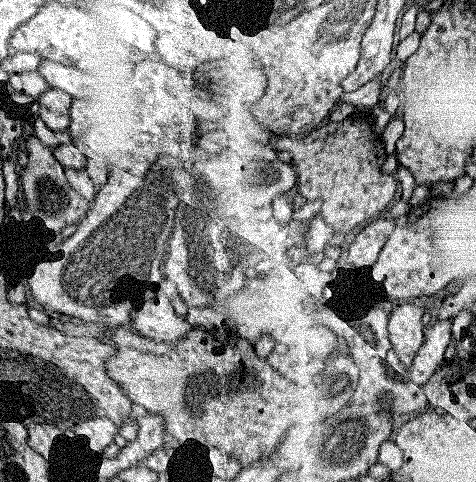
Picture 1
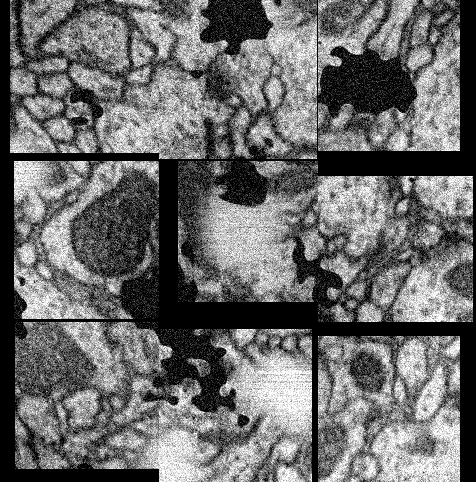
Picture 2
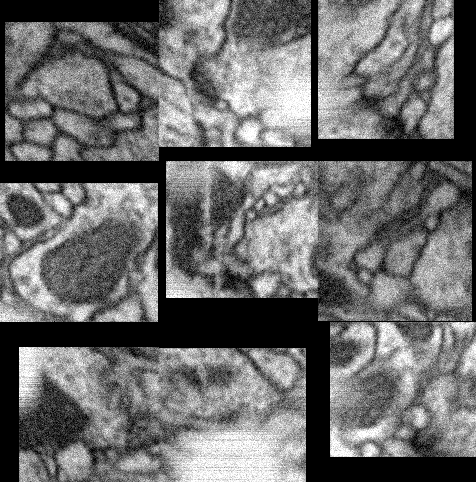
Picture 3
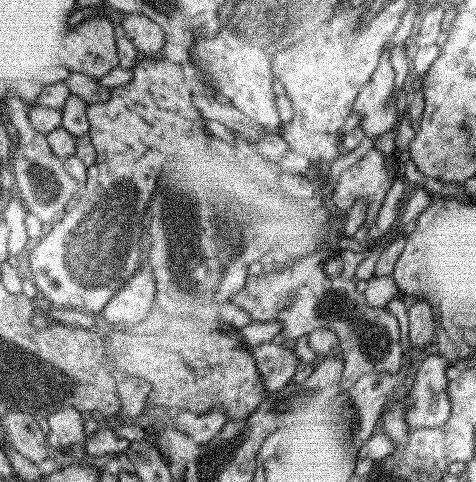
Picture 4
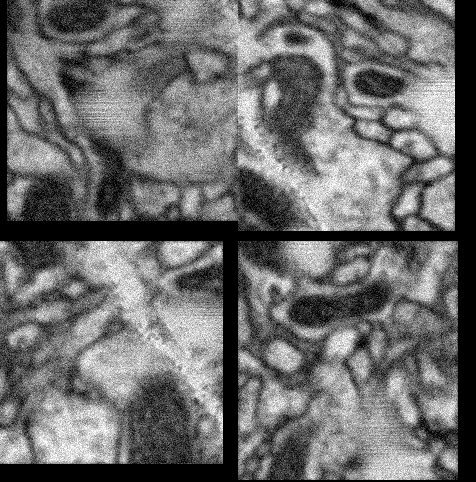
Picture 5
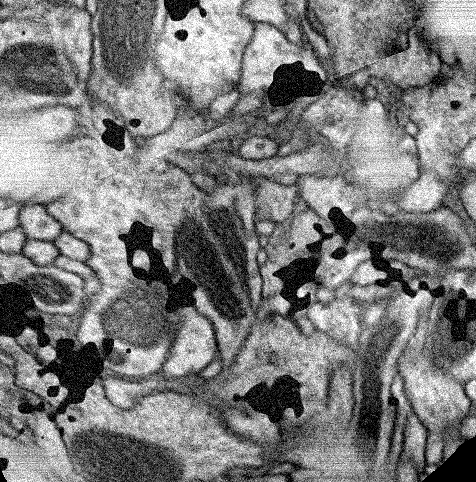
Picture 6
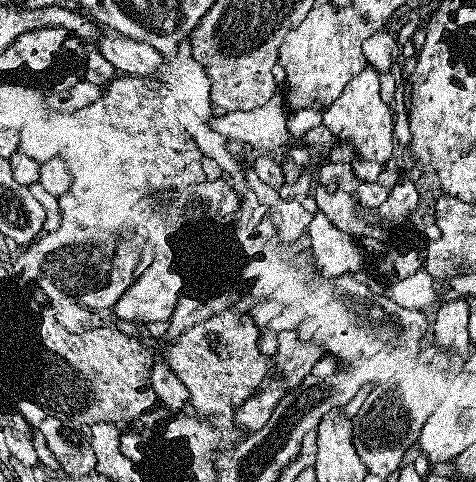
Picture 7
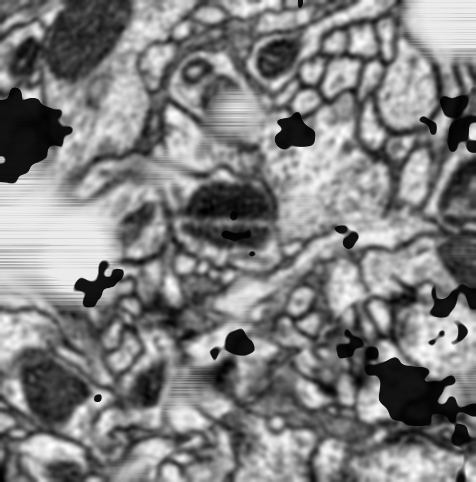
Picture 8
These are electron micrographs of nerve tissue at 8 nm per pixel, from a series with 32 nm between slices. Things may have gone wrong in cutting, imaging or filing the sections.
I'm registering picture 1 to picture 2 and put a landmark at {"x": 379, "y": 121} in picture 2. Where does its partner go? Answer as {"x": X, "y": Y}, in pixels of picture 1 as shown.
{"x": 374, "y": 112}

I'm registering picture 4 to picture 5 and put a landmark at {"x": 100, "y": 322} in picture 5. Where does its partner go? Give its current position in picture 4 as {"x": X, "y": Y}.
{"x": 227, "y": 115}

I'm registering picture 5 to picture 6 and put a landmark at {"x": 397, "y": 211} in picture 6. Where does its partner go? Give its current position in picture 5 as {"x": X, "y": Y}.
{"x": 355, "y": 327}

